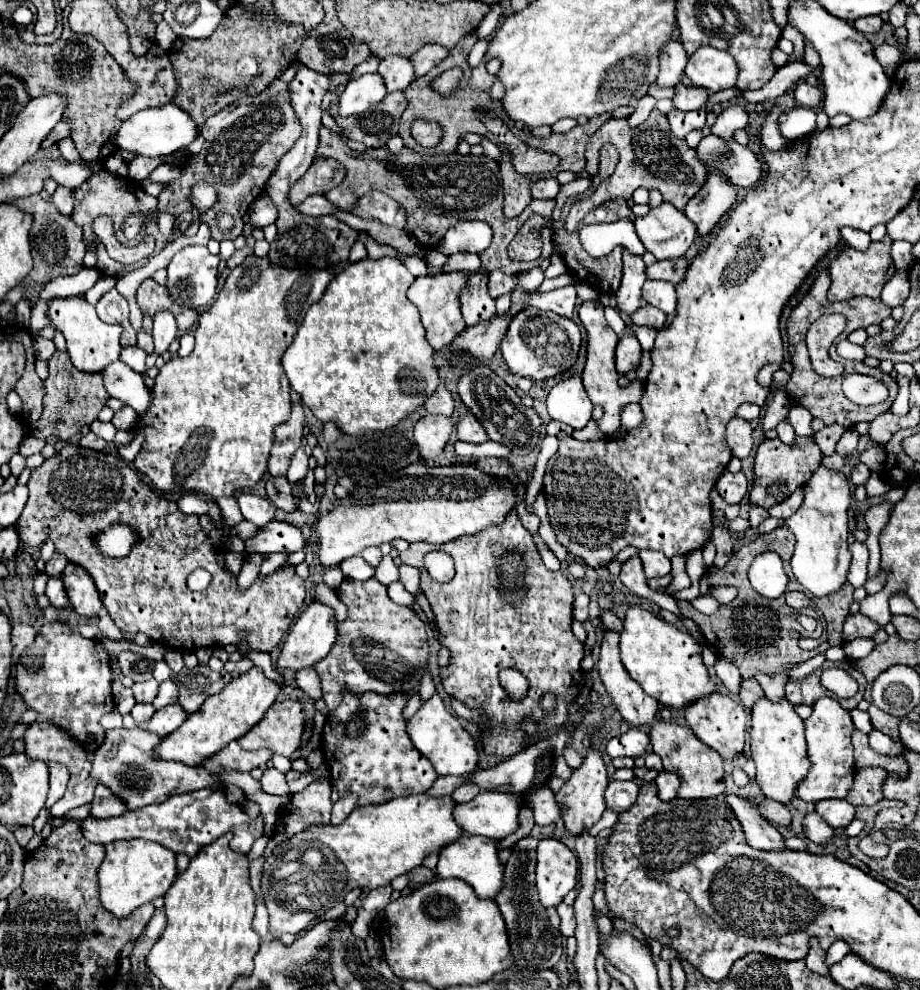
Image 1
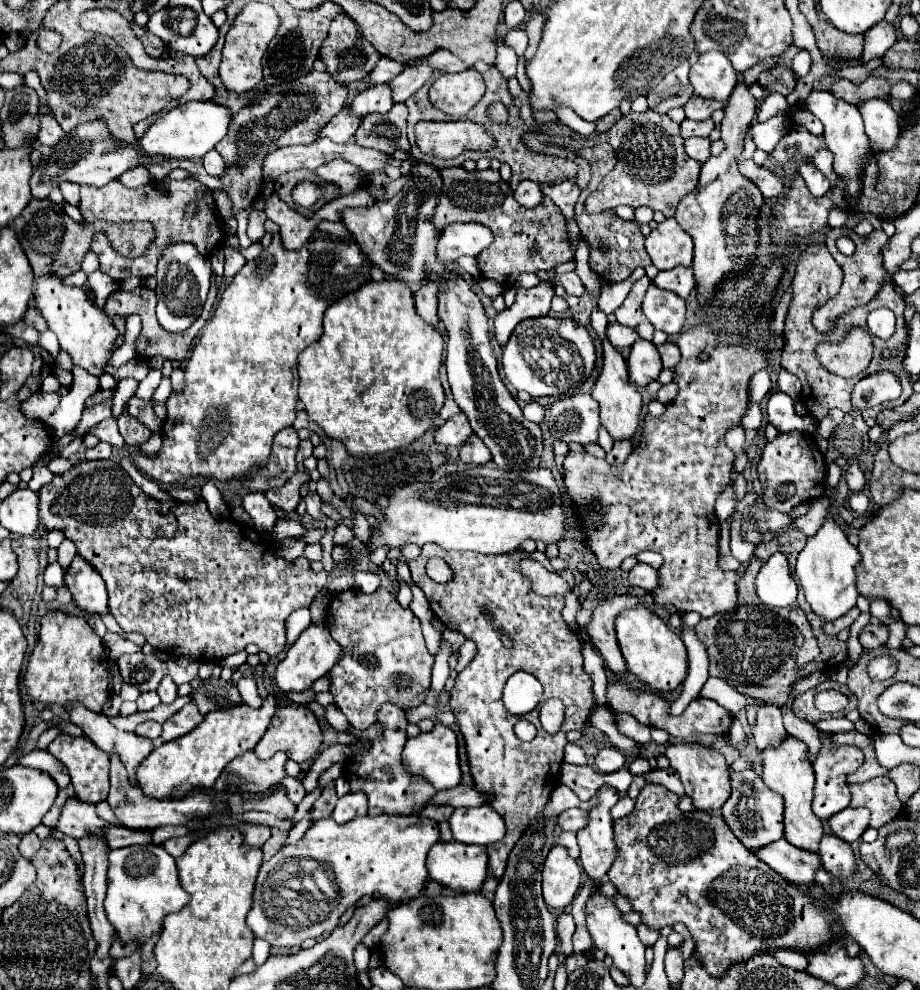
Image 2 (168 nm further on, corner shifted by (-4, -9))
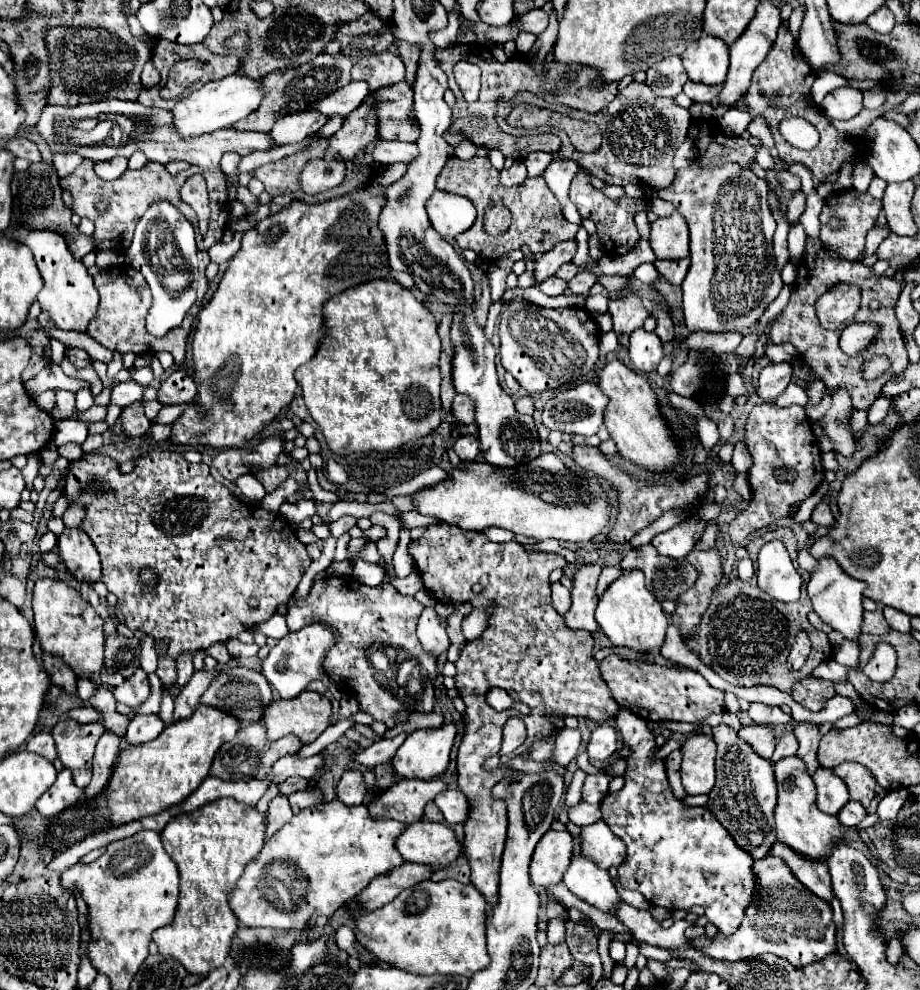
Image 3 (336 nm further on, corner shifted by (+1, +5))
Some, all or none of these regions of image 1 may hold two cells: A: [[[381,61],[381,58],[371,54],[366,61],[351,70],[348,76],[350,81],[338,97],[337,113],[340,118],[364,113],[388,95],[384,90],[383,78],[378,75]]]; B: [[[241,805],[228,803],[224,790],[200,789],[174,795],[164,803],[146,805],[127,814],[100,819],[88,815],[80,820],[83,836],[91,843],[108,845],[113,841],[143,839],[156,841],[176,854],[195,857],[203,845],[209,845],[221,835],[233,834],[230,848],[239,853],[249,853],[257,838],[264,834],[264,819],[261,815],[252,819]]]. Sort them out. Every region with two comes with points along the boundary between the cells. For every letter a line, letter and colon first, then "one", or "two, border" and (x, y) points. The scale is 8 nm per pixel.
A: two, border (377, 73), (362, 74), (350, 80)
B: one

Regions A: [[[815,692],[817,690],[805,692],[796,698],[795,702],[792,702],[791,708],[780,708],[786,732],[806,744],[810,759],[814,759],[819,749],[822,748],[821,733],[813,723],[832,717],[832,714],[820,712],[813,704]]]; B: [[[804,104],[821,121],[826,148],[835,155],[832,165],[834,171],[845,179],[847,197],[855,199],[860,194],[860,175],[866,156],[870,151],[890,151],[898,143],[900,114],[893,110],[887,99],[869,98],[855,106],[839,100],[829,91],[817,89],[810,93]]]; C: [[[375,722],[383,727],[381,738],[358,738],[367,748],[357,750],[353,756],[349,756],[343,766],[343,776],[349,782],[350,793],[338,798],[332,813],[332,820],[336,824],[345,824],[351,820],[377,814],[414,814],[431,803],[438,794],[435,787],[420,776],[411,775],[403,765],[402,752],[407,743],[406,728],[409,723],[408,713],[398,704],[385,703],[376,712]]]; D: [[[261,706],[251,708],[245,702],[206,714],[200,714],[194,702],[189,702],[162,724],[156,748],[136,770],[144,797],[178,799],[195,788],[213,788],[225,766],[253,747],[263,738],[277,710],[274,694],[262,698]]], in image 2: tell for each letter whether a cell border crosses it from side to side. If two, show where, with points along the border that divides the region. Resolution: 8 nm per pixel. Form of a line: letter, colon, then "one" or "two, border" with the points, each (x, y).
A: two, border (791, 707), (791, 710), (798, 717), (812, 723)
B: two, border (857, 106), (863, 128), (870, 150)
C: two, border (350, 793), (361, 791), (366, 796), (368, 814)
D: two, border (204, 717), (187, 733), (159, 743)

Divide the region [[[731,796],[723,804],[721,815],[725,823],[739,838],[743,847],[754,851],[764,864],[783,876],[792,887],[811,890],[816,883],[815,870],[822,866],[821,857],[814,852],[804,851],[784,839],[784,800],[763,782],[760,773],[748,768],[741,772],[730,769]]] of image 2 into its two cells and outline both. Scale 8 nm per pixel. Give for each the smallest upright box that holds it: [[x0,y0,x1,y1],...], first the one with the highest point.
[[719,768,784,851],[754,839,822,890]]

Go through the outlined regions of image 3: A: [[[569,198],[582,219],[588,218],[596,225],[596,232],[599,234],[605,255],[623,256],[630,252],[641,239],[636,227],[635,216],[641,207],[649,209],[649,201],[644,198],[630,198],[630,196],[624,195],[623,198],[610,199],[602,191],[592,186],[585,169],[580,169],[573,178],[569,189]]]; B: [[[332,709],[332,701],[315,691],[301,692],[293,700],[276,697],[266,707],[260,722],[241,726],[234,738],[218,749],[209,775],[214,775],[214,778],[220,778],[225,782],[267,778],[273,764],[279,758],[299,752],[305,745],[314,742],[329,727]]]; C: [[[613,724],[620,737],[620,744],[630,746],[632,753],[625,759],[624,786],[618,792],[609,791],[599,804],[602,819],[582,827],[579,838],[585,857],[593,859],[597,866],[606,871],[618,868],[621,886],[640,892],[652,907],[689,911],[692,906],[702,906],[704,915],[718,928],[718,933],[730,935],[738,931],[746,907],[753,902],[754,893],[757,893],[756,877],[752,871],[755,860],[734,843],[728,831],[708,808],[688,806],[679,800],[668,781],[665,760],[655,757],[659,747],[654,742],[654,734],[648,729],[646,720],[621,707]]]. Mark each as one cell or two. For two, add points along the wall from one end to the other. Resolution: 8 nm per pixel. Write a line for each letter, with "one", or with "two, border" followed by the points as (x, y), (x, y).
A: one
B: two, border (261, 721), (270, 739), (293, 734), (305, 744)
C: two, border (602, 819), (607, 827), (625, 845), (625, 859), (618, 868)

